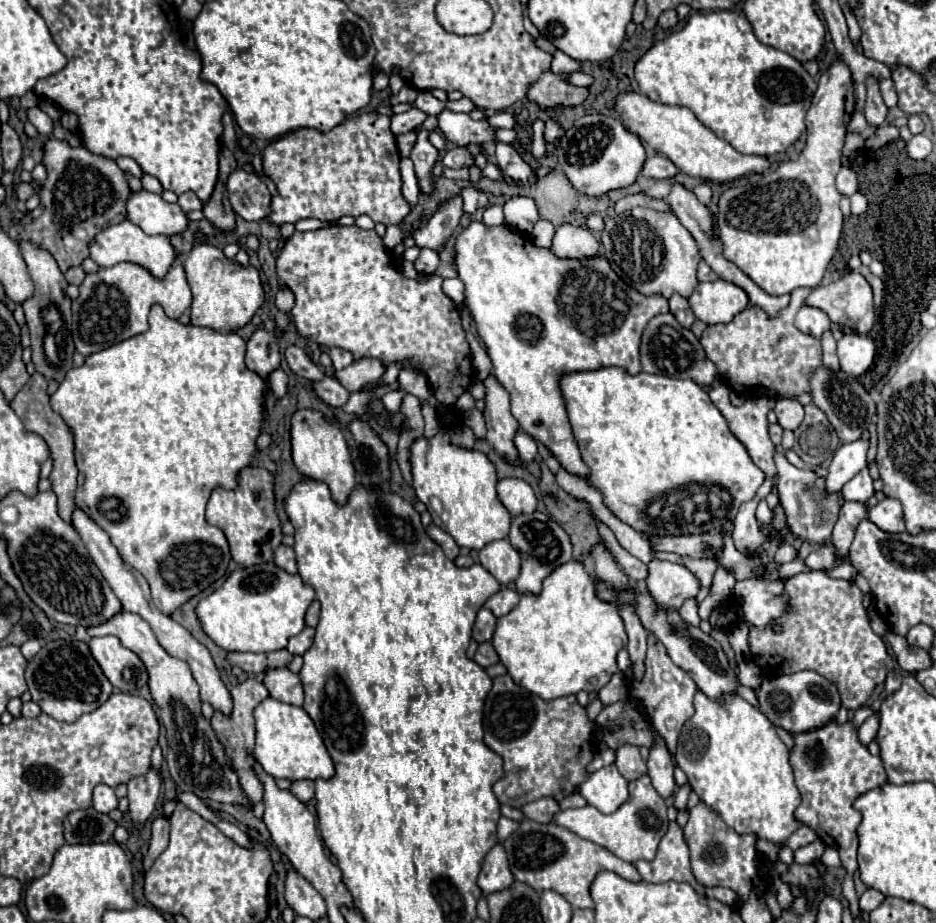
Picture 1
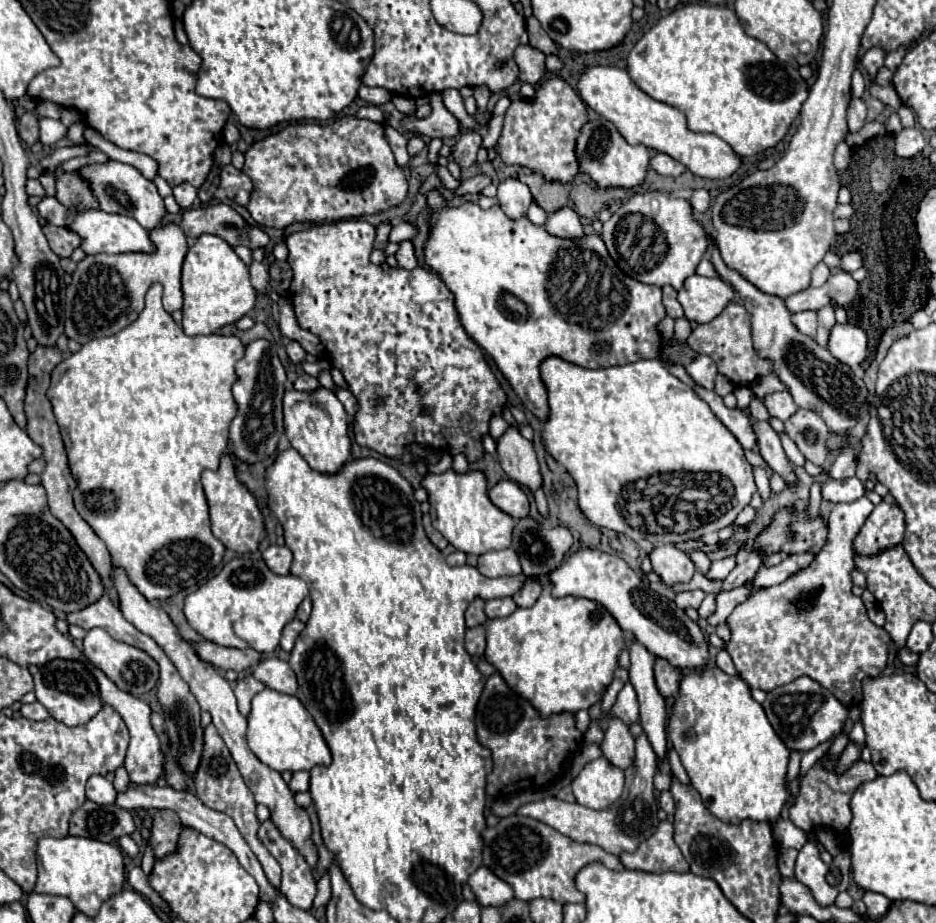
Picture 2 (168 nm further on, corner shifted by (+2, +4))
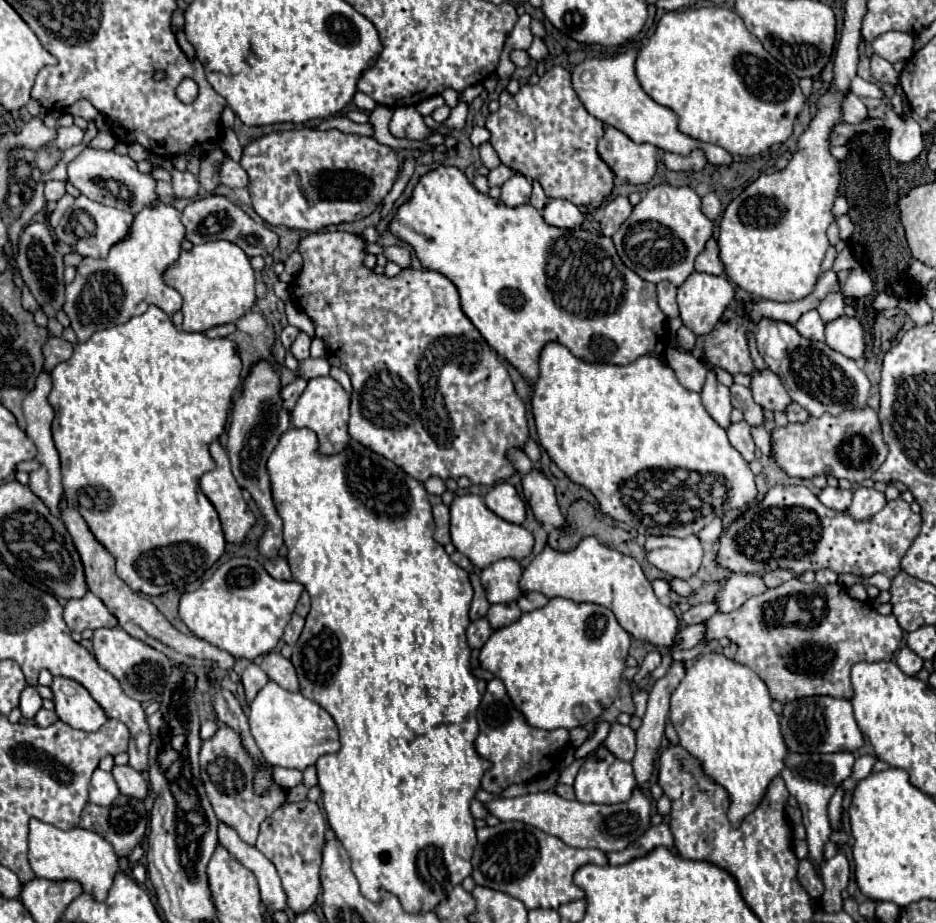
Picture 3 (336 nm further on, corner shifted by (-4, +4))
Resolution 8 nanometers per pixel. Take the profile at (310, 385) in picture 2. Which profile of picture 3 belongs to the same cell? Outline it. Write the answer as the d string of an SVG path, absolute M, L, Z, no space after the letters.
M298 376L298 378L294 378L294 382L292 382L292 384L288 384L288 386L284 388L284 406L286 406L288 410L292 410L292 408L294 408L296 400L302 396L302 392L304 392L306 384L308 384L308 380Z

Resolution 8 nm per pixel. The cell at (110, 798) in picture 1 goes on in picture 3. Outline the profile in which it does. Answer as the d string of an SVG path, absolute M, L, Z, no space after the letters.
M96 770L92 774L92 782L90 782L90 802L100 804L100 806L108 806L112 804L112 800L118 796L118 788L116 788L116 780L110 772L104 770Z

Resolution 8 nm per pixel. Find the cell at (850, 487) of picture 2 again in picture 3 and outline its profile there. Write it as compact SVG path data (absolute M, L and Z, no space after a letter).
M826 486L822 492L820 492L820 502L828 508L834 508L834 510L846 510L848 504L852 502L852 490L842 490L842 488L834 488L834 486Z

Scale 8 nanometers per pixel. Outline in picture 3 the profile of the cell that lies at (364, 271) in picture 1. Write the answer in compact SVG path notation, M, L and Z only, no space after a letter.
M312 232L306 238L300 240L298 252L304 258L304 266L298 274L298 278L292 284L292 296L296 306L306 312L306 316L314 322L316 328L316 338L324 340L328 344L328 352L332 356L338 356L342 362L342 370L350 376L352 380L352 406L350 406L350 422L348 422L348 434L350 438L358 440L362 446L370 448L372 452L388 458L394 462L398 468L402 468L406 474L412 478L424 482L428 476L440 476L442 480L454 478L458 480L460 476L470 478L474 484L496 484L514 474L512 464L506 460L506 450L510 446L524 446L528 440L528 426L526 426L526 410L524 402L518 398L514 392L512 380L508 376L508 370L502 362L498 362L498 354L486 344L486 340L480 336L480 332L474 328L474 324L466 318L466 314L460 308L460 298L456 286L442 276L440 272L430 272L430 270L414 270L414 268L404 268L398 276L388 278L384 274L376 274L374 270L364 266L366 258L366 240L360 234L350 234L350 232Z

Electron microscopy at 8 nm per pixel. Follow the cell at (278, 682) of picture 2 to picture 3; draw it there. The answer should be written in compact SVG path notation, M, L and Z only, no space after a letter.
M278 652L266 654L260 666L262 666L262 670L268 674L268 678L274 680L274 682L276 682L278 686L282 686L284 690L290 690L290 692L298 692L298 690L300 690L292 662L286 660L284 656L280 656Z

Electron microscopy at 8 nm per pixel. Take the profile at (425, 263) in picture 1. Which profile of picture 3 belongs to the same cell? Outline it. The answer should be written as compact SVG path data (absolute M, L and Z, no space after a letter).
M390 246L384 250L386 258L390 262L396 262L400 268L408 268L410 266L410 250L404 246Z

